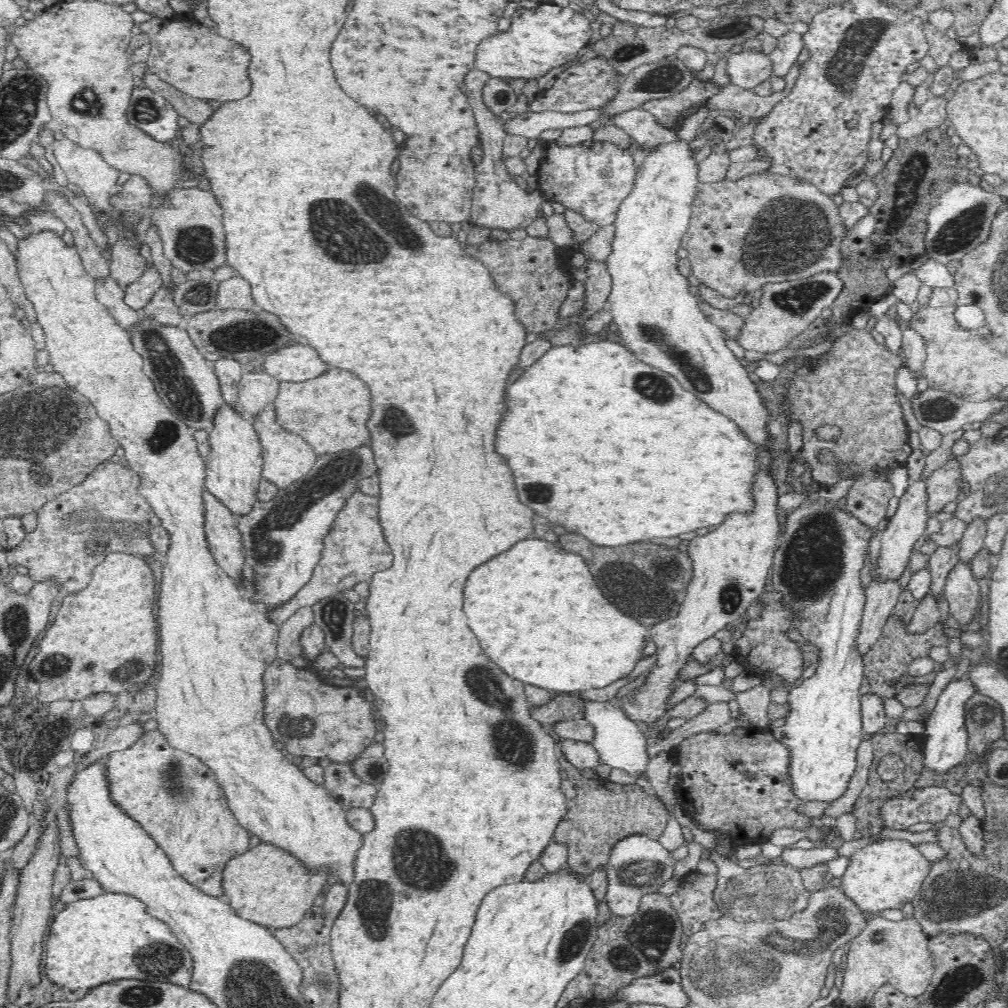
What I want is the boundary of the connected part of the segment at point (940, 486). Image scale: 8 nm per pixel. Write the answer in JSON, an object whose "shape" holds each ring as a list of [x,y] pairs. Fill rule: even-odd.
{"shape":[[[952,460],[926,476],[926,508],[930,514],[938,512],[944,504],[955,500],[959,494],[959,482],[958,467]]]}

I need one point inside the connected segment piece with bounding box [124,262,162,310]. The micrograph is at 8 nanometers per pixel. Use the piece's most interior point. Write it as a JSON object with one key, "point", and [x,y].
{"point":[149,280]}

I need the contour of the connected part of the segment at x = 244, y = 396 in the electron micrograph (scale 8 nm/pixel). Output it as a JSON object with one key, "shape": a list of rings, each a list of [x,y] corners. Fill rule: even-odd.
{"shape":[[[262,370],[245,371],[238,381],[235,407],[252,421],[274,402],[279,381]]]}

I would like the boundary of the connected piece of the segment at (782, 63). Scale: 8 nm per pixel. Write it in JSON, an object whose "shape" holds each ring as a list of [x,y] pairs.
{"shape":[[[787,32],[778,37],[776,48],[764,54],[769,62],[769,76],[772,78],[786,76],[791,66],[797,63],[796,60],[800,52],[799,34]]]}

